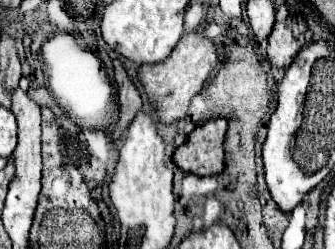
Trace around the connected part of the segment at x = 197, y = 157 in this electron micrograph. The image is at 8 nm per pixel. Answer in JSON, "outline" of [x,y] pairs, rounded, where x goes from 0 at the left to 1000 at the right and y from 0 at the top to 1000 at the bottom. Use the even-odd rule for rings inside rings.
{"outline":[[[627,478],[585,510],[555,574],[519,606],[519,655],[555,687],[609,703],[651,703],[669,687],[669,566],[675,566],[681,486]]]}

